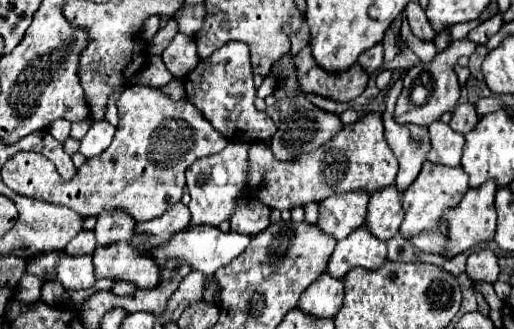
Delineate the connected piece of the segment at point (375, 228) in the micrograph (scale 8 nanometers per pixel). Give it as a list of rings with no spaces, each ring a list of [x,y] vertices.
[[[389,185],[387,189],[381,189],[379,193],[373,193],[367,207],[367,219],[365,227],[381,241],[389,241],[403,221],[403,207],[401,207],[401,193],[395,189],[395,185]]]

